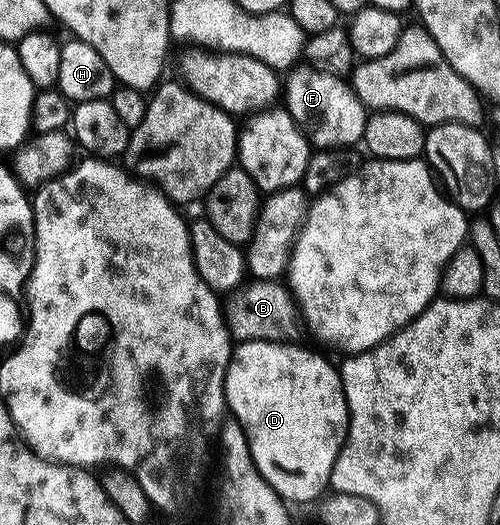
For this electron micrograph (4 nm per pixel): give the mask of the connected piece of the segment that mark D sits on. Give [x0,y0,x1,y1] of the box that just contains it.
[224,343,348,503]

